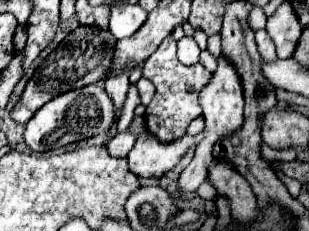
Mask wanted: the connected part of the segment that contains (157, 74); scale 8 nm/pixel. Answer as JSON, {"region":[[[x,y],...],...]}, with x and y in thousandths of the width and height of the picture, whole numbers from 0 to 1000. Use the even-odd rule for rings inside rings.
{"region":[[[550,152],[518,186],[518,203],[492,229],[492,247],[479,264],[466,264],[460,333],[485,342],[505,377],[498,429],[472,463],[472,498],[466,498],[472,558],[492,584],[505,584],[518,610],[583,602],[602,576],[602,550],[615,541],[615,524],[634,515],[654,489],[647,446],[641,446],[641,403],[680,342],[673,307],[647,273],[628,281],[628,290],[589,281],[570,247],[570,177]]]}

